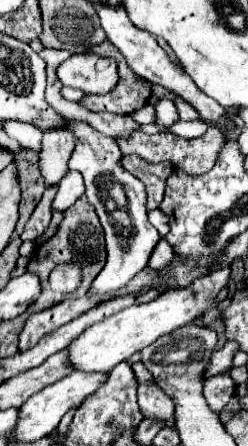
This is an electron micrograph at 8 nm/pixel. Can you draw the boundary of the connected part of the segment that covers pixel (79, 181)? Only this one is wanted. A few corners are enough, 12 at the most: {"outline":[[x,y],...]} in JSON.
{"outline":[[68,171],[52,207],[66,211],[84,195],[84,179]]}

